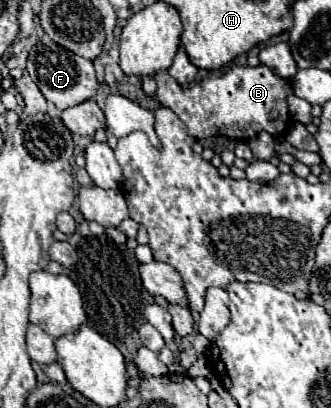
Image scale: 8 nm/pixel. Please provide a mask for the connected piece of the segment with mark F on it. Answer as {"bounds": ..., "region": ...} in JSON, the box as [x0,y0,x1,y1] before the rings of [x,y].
{"bounds":[28,42,98,110],"region":[[[56,42],[50,44],[36,44],[30,50],[28,56],[28,74],[30,78],[36,82],[36,86],[40,88],[40,92],[44,94],[44,98],[48,102],[52,102],[58,110],[76,106],[88,98],[92,98],[98,90],[98,82],[94,76],[94,66],[90,60],[78,58],[76,54],[72,54],[70,50],[64,50],[62,46],[58,46]]]}

